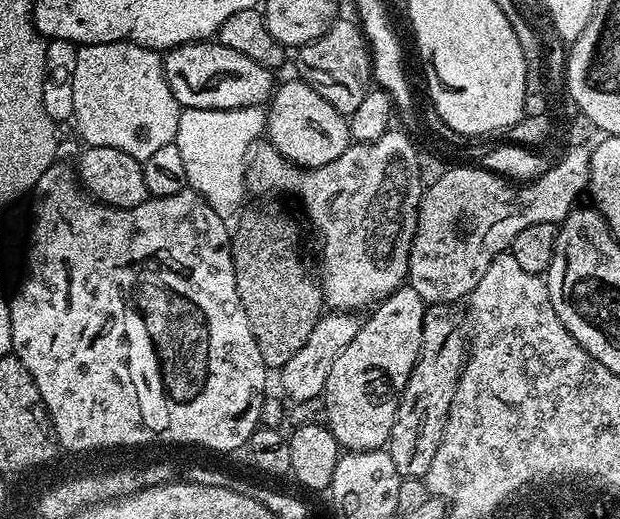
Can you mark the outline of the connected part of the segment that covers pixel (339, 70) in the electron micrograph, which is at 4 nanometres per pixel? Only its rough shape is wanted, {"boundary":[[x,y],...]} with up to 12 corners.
{"boundary":[[333,18],[295,52],[295,74],[338,113],[373,86],[355,18]]}

